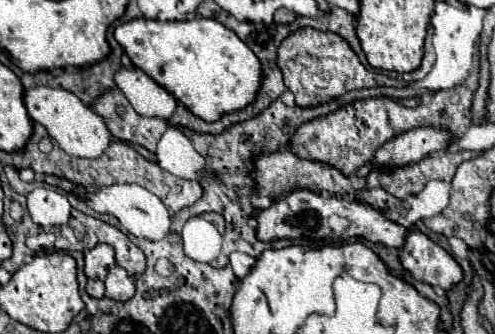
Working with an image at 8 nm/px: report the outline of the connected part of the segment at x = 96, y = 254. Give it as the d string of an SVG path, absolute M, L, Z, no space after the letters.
M96 244L92 250L84 252L86 258L86 276L88 278L96 278L96 280L104 280L108 270L116 264L114 260L114 248L108 244Z

